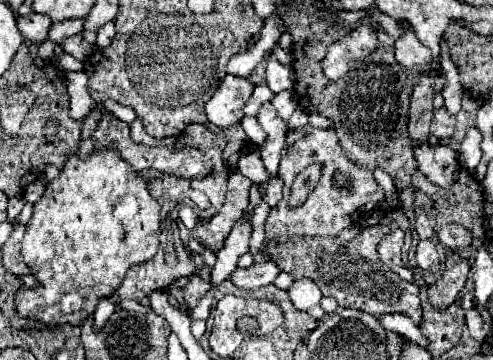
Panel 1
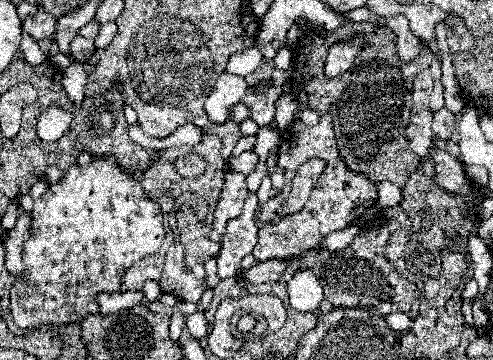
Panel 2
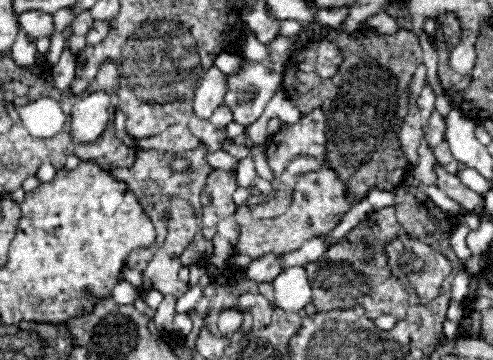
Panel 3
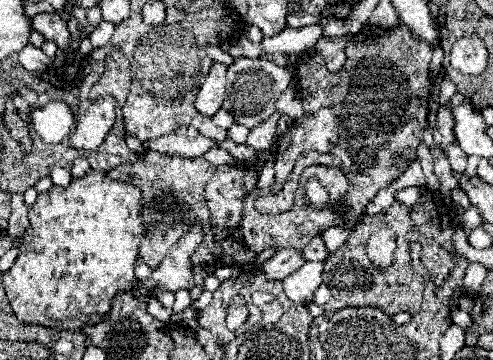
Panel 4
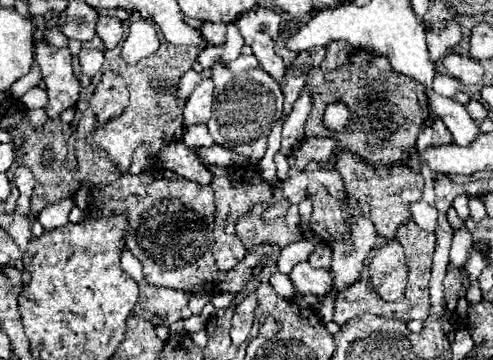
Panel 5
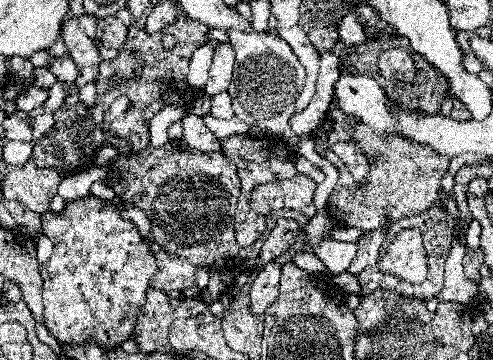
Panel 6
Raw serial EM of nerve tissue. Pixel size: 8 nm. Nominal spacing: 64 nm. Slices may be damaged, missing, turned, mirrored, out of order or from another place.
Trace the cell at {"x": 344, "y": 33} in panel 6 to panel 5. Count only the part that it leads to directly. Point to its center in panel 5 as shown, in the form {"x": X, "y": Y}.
{"x": 338, "y": 52}

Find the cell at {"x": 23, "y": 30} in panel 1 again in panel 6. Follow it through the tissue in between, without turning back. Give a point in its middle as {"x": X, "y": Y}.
{"x": 78, "y": 33}

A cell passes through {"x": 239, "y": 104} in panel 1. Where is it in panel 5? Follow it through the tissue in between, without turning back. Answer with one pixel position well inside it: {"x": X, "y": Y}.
{"x": 198, "y": 111}

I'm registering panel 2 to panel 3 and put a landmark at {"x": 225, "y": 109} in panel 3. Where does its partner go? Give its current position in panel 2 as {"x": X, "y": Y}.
{"x": 234, "y": 109}

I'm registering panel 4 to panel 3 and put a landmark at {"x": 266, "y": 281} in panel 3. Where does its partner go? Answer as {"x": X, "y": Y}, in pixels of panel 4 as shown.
{"x": 278, "y": 280}

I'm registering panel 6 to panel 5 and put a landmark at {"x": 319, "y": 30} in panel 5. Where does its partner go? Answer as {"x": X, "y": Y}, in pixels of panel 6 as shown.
{"x": 343, "y": 6}

